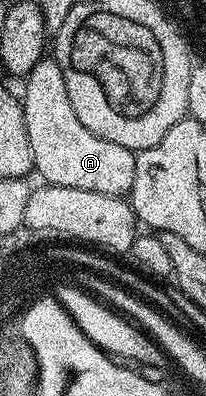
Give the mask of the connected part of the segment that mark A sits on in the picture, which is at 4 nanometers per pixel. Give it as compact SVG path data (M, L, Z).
M54 59L39 61L37 67L29 71L24 85L27 86L21 92L21 100L29 147L35 160L34 172L39 172L42 180L49 185L81 187L81 191L126 198L133 187L136 154L93 135L93 131L77 119L77 111L73 111L73 103L69 103L65 75L61 75L58 63Z

